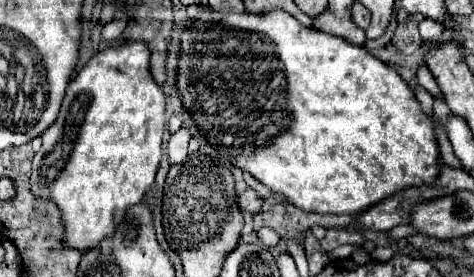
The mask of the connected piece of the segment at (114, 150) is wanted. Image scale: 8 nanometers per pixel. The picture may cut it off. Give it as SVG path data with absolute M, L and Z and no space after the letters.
M110 44L92 56L78 76L68 84L62 108L54 124L42 134L42 148L36 152L30 174L30 192L38 198L50 198L60 210L64 226L62 244L80 254L96 248L102 240L112 238L116 226L124 220L130 206L144 200L154 182L164 134L164 92L148 72L150 50L146 46Z

